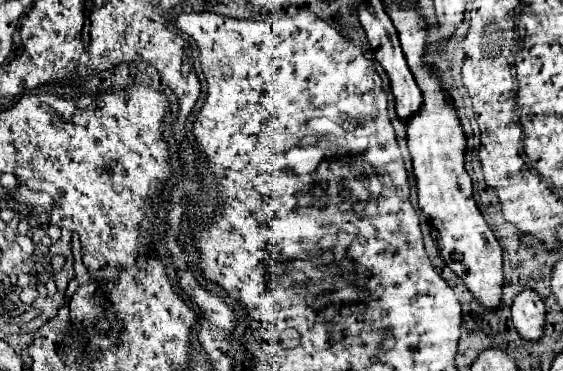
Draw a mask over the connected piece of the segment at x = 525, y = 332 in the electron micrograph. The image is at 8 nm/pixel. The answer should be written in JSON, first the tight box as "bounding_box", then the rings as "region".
{"bounding_box":[512,288,546,342],"region":[[[524,288],[512,304],[512,322],[514,328],[518,330],[520,338],[536,342],[544,336],[544,326],[546,326],[546,308],[544,302],[540,300],[540,296],[530,290]]]}

